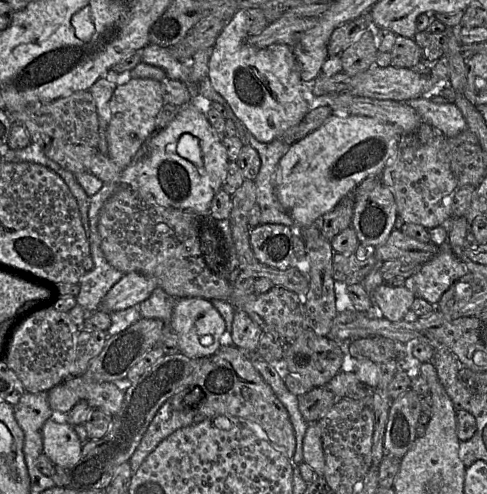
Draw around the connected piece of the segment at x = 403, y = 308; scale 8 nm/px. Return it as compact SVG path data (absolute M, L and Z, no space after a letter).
M385 283L376 288L373 296L378 313L392 322L409 318L416 298L415 293L406 286L391 287Z

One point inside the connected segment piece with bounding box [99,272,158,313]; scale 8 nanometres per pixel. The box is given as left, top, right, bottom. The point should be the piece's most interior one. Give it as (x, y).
(133, 288)

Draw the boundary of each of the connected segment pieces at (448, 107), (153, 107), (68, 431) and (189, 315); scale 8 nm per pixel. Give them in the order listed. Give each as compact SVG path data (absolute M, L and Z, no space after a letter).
M424 97L404 101L423 121L429 123L447 138L453 138L468 129L460 109L454 103L437 104Z
M132 78L115 89L107 127L108 156L122 170L130 165L142 143L156 131L156 118L164 104L161 82L156 80Z
M53 414L42 427L43 453L55 466L70 468L74 466L81 457L83 442L80 440L74 426L65 421L65 415Z
M189 297L177 299L169 325L179 337L179 353L191 358L211 356L217 352L221 345L229 344L224 338L225 321L211 300L206 298Z

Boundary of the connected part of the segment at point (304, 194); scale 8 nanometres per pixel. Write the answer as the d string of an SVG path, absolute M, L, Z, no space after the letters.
M332 114L318 129L292 144L278 163L275 191L299 227L296 230L332 211L368 176L381 172L395 155L400 137L396 128L376 118Z

